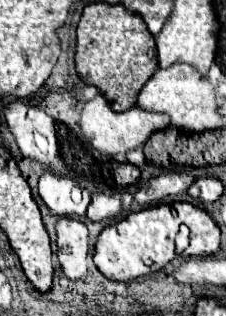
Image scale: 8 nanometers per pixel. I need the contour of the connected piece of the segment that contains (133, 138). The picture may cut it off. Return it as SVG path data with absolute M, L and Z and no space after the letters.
M99 93L95 99L91 99L81 113L81 129L85 133L85 137L91 141L91 145L95 149L99 149L105 155L111 157L123 157L127 155L131 149L145 145L145 141L151 137L151 133L165 129L171 123L171 119L165 113L155 113L155 111L145 111L145 109L137 109L131 107L127 111L115 113L109 105L109 101Z

